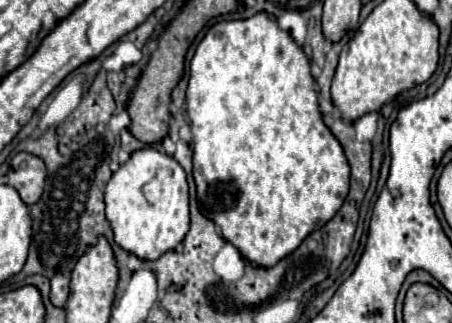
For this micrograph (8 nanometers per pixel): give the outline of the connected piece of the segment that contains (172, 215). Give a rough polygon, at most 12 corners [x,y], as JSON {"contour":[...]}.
{"contour":[[131,153],[105,189],[115,241],[155,261],[189,231],[171,155]]}

